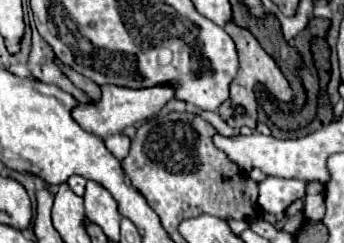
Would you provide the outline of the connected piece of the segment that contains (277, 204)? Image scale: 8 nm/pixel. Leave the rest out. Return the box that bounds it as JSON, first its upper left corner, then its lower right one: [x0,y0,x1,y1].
[258,176,306,214]

